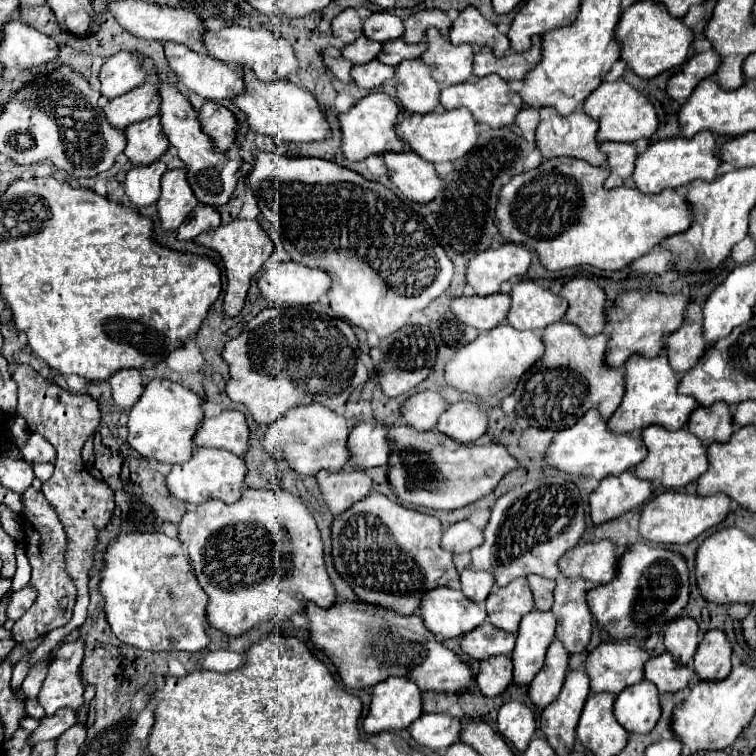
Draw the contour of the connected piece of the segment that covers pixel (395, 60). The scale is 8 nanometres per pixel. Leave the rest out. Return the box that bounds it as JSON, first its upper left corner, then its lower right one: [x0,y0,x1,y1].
[380,39,428,67]

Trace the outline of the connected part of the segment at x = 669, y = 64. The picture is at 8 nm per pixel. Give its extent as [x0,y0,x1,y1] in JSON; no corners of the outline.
[618,1,694,79]

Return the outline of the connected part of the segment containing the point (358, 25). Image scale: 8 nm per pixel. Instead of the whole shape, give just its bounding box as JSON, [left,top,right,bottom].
[332,9,364,43]

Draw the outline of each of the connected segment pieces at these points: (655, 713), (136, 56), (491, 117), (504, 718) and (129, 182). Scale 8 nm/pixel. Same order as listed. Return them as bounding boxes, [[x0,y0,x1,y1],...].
[[614,679,660,733],[100,51,148,99],[440,75,524,127],[498,701,536,751],[124,161,168,207]]

